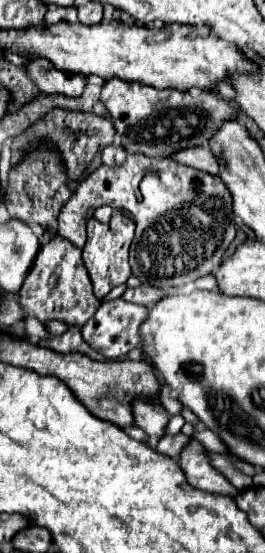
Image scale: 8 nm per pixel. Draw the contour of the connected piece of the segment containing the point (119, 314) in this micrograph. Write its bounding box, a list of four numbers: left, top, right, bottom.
[82,298,148,360]

